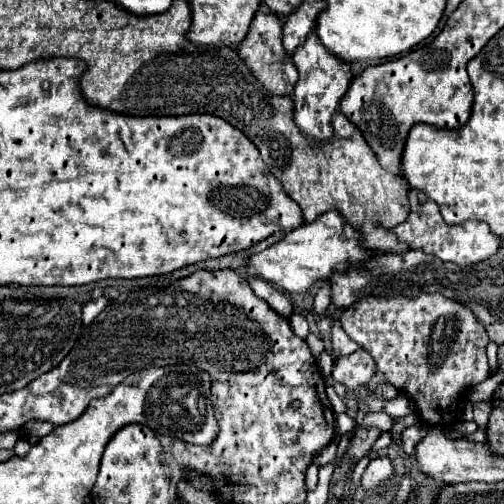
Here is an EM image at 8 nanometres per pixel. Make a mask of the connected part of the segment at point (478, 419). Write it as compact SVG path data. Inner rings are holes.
M489 401L473 403L473 421L475 421L481 429L485 429L485 425L487 425L487 421L489 421L489 411L491 411Z

